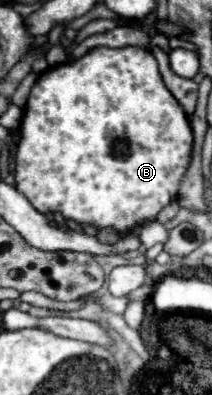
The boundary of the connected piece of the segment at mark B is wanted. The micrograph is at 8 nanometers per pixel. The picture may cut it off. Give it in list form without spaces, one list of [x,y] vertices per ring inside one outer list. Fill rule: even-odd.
[[[126,46],[120,50],[110,50],[110,48],[94,48],[86,56],[74,60],[74,62],[64,62],[58,66],[48,68],[38,82],[32,86],[28,104],[24,110],[22,126],[20,126],[20,144],[16,152],[16,184],[18,192],[22,192],[34,208],[40,212],[60,212],[64,218],[74,220],[78,224],[92,224],[98,228],[116,228],[120,234],[126,230],[132,230],[138,224],[152,222],[156,214],[178,194],[180,180],[190,164],[190,152],[192,152],[192,128],[188,122],[188,116],[184,108],[178,104],[178,100],[172,96],[172,92],[164,86],[164,80],[158,72],[158,62],[156,58],[142,48]]]

